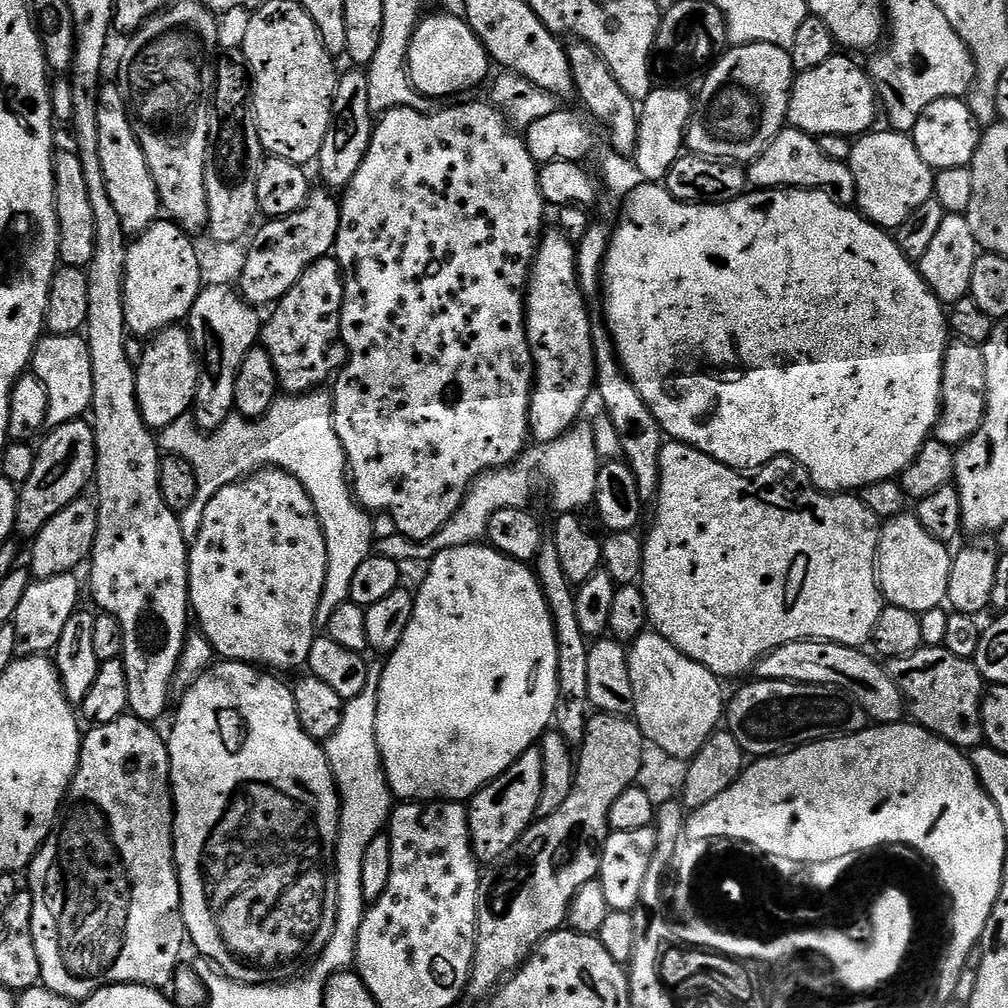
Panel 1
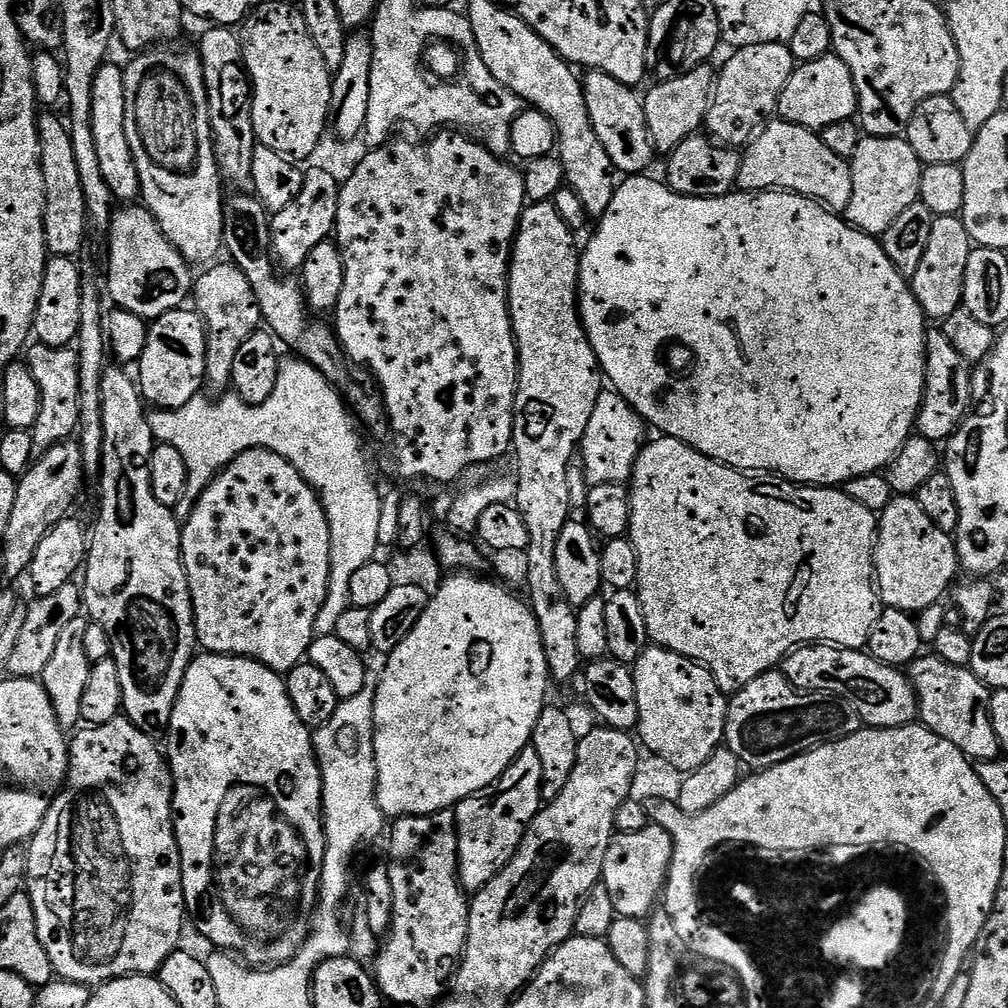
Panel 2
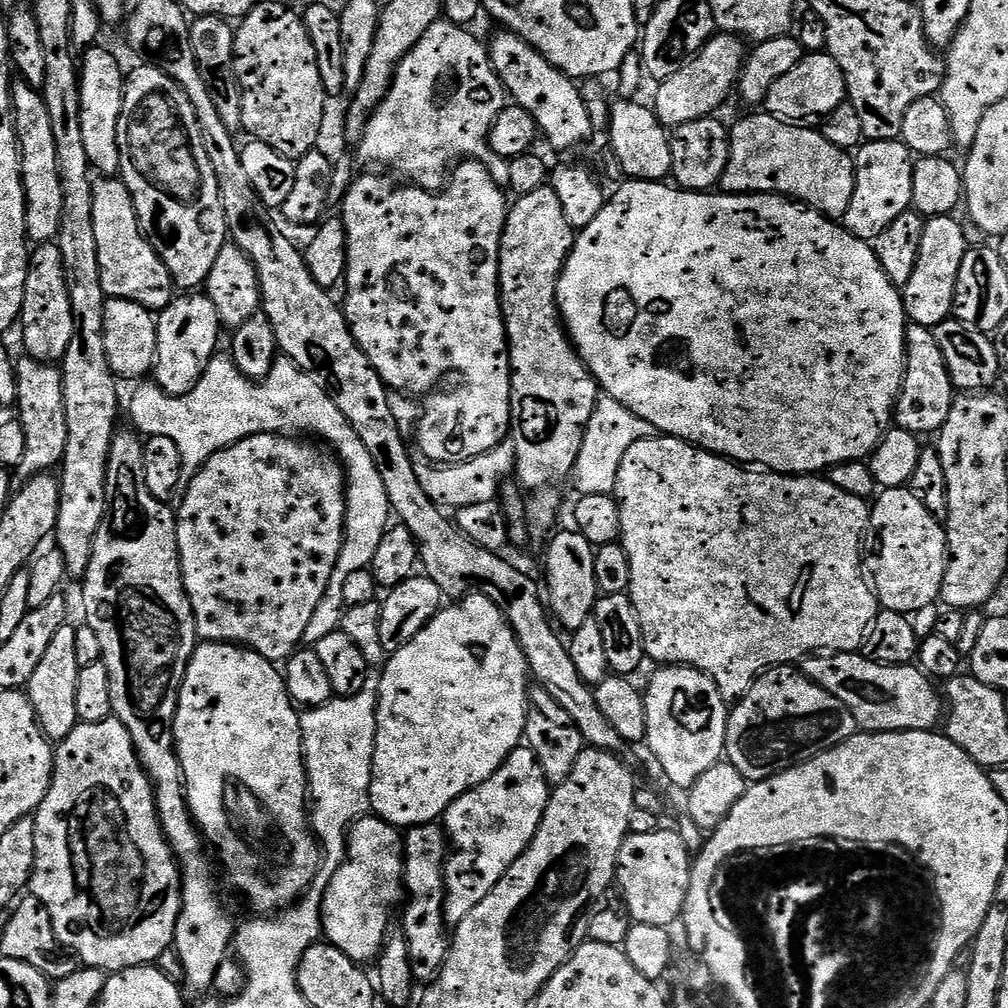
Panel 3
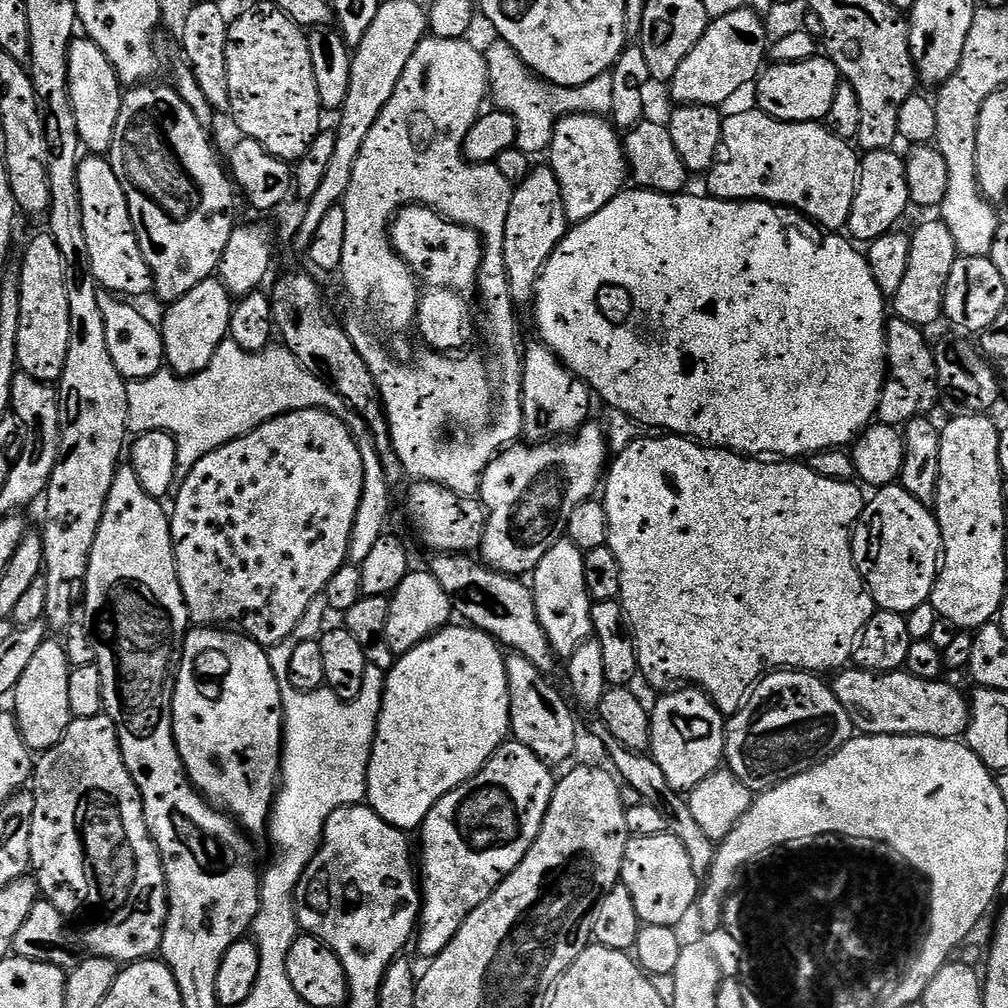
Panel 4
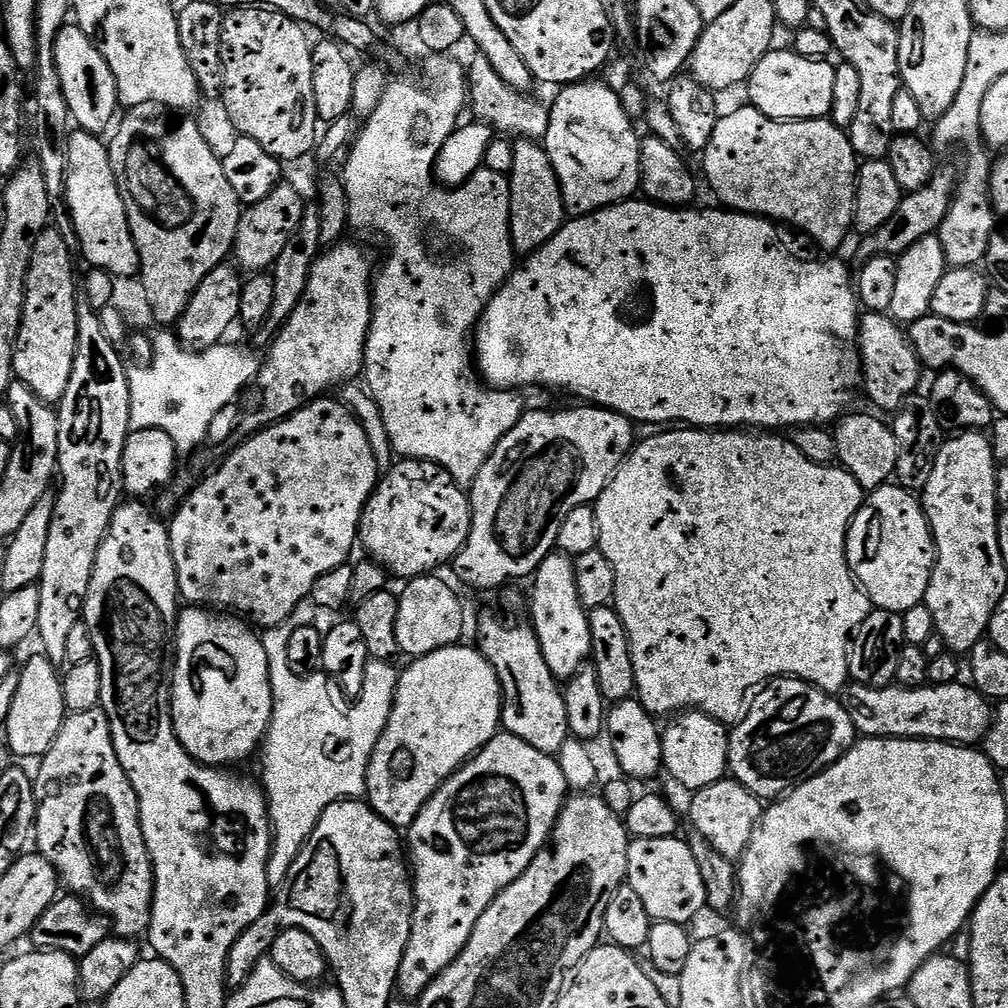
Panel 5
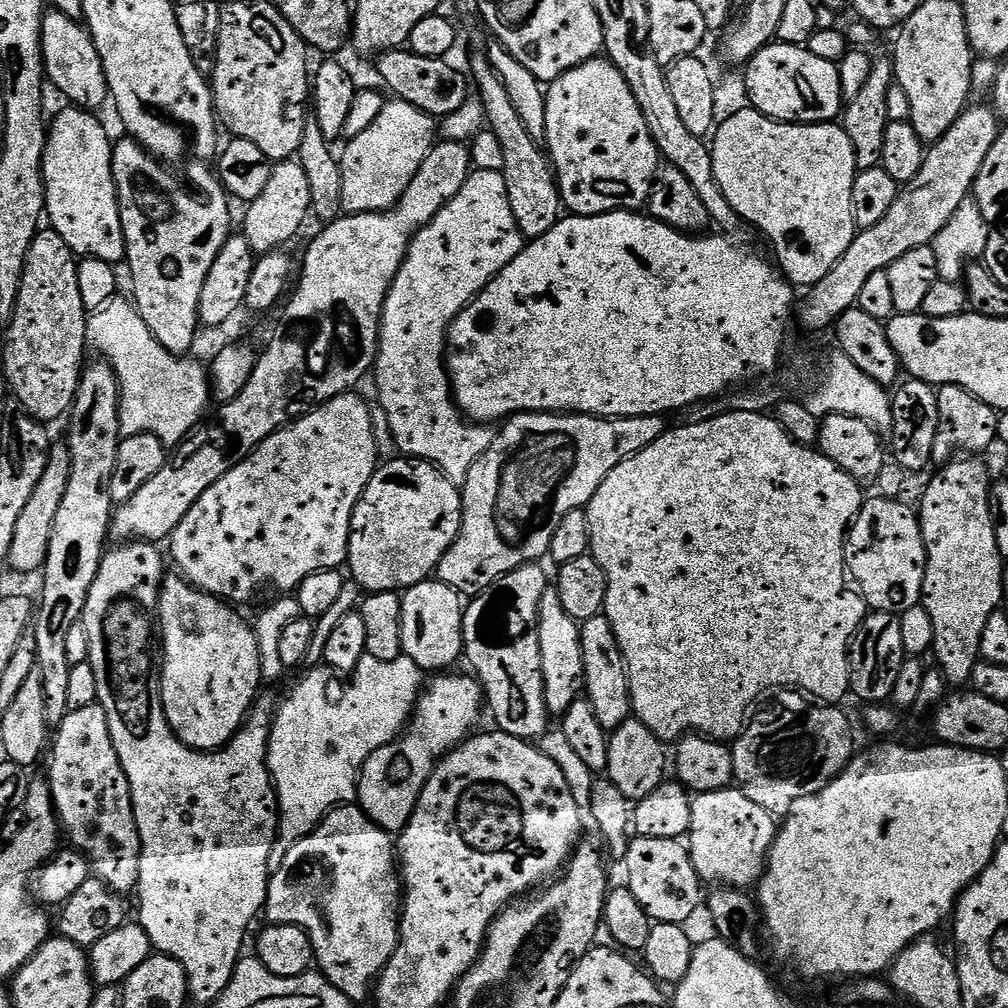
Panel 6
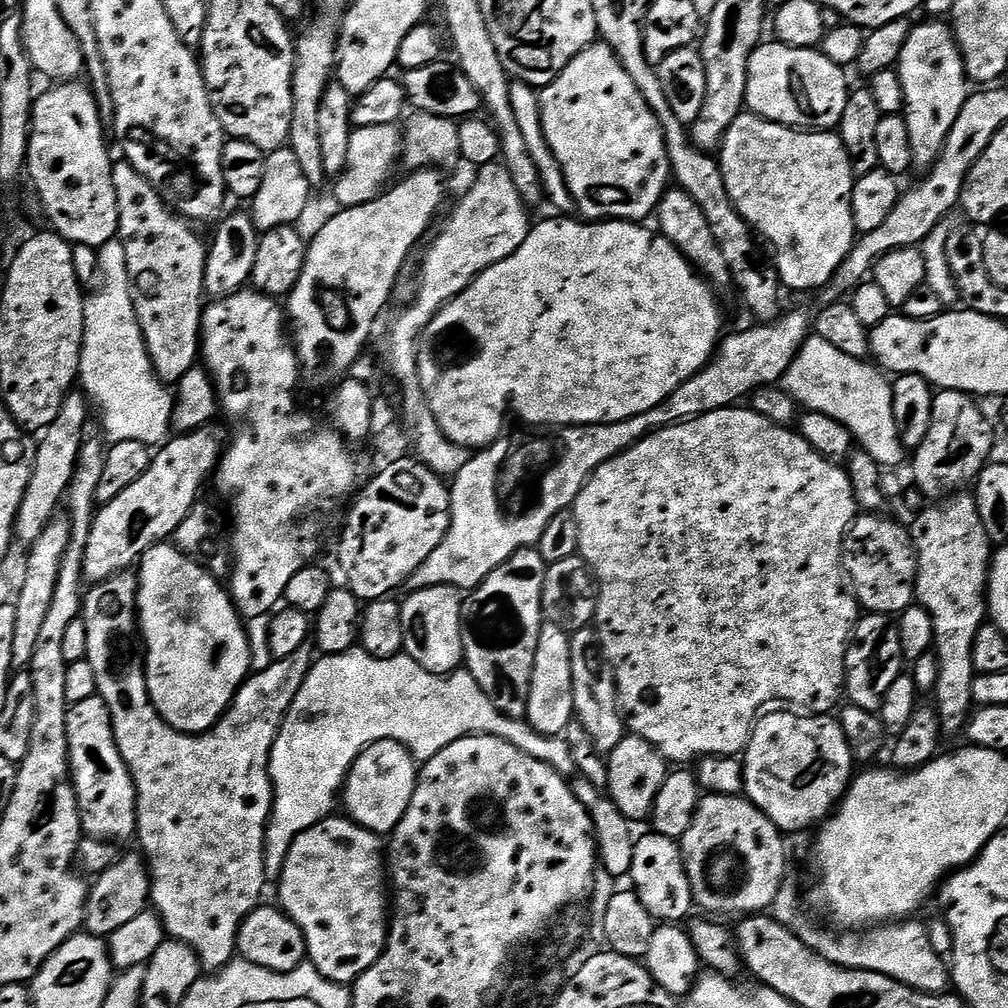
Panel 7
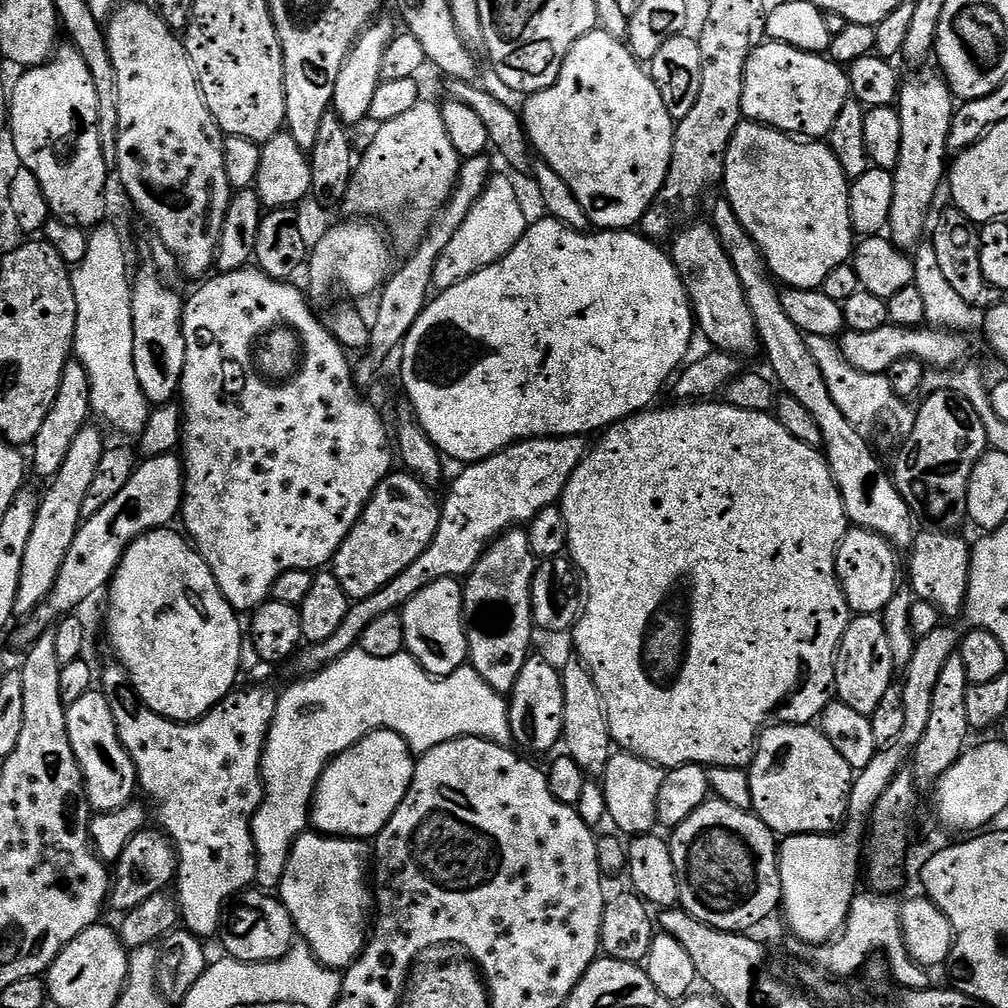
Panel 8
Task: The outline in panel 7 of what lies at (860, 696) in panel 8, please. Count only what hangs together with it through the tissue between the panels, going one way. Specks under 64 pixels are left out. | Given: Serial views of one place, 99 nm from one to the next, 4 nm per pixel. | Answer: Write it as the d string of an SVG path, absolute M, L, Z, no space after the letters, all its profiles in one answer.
M864 614L856 621L856 629L848 642L844 659L844 690L851 707L879 713L882 698L890 690L894 678L905 671L906 659L899 645L899 630L893 617L888 614Z

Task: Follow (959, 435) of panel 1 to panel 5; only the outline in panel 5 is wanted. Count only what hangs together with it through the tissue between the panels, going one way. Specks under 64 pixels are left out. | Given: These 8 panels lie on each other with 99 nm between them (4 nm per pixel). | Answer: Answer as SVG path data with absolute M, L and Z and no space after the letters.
M865 311L860 318L858 343L863 376L862 388L868 391L869 398L881 408L881 413L899 412L909 396L919 389L916 387L920 384L920 372L922 373L920 359L913 350L905 329L885 313Z

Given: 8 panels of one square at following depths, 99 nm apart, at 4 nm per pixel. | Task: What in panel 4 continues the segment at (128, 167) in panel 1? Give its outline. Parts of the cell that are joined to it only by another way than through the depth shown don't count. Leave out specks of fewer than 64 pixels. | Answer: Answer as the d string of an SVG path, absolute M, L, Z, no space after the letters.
M87 38L73 39L68 63L68 93L78 122L81 145L92 154L111 153L114 130L120 113L122 85L114 66L96 43Z

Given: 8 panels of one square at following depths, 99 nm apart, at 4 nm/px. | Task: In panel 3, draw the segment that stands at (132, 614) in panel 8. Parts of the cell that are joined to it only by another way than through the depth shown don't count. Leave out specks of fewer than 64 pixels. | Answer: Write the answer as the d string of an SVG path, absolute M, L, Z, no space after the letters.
M197 643L180 687L180 700L176 704L171 731L176 756L180 760L184 795L188 797L188 809L192 812L192 819L195 820L201 837L207 841L213 853L216 851L220 855L220 864L224 867L229 882L248 899L249 906L256 914L276 914L285 908L291 908L308 891L322 863L320 845L310 827L308 768L304 764L304 731L300 728L300 718L301 713L294 707L284 688L281 669L273 661L238 644Z

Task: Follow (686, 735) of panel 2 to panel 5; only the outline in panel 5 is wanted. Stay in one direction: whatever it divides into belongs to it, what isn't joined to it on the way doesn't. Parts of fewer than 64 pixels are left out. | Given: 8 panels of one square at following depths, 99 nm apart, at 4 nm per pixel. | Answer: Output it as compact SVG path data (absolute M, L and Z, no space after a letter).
M689 710L683 714L677 715L669 728L663 729L662 735L662 754L664 755L665 773L669 772L678 783L684 788L689 788L689 793L695 794L700 792L706 786L714 786L719 780L725 779L728 767L728 737L729 729L720 724L714 718L710 718L704 712Z

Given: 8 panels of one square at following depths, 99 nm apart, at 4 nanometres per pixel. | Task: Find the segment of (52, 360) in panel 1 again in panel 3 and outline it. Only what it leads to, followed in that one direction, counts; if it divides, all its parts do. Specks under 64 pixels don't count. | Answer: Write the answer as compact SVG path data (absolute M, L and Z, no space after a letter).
M24 354L16 360L16 381L18 382L18 398L15 407L20 408L18 419L22 430L26 430L26 454L22 454L22 462L14 469L14 476L17 481L23 482L55 469L63 461L64 451L66 450L64 373L56 364L43 364Z

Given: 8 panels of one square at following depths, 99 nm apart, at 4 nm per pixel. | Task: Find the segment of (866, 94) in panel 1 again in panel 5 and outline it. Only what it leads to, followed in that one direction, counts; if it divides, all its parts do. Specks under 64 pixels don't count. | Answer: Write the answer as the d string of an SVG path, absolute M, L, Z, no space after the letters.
M794 50L767 52L752 71L746 91L751 107L775 120L822 120L834 102L835 67L822 60L807 60Z

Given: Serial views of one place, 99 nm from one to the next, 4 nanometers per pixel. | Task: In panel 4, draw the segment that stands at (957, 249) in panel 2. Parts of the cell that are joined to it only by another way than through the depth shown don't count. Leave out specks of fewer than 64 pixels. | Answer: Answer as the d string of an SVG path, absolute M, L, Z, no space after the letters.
M933 218L916 229L911 229L910 262L906 266L906 274L902 278L902 287L894 298L895 315L901 320L927 329L928 324L938 321L944 315L944 291L950 278L950 270L954 270L954 262L958 253L954 246L954 237L946 230L943 220Z

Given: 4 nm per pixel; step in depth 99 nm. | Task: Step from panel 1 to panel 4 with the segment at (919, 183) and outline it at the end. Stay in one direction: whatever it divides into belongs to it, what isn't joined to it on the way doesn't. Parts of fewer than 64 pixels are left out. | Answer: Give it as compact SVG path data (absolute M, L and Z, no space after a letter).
M878 150L864 152L860 162L860 177L856 183L854 202L846 232L853 241L871 242L882 234L893 231L896 224L910 208L910 190L906 186L905 157L896 150Z

